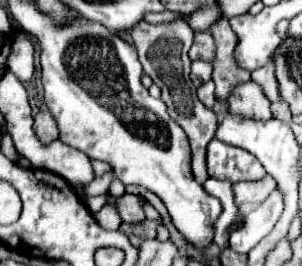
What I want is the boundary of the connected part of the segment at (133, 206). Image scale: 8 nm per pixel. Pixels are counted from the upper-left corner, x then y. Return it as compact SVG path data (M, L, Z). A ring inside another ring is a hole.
M122 195L120 199L114 199L110 197L108 203L116 203L116 207L120 209L120 217L126 221L126 223L142 223L146 219L144 215L144 205L142 205L142 199L138 199L138 195Z

